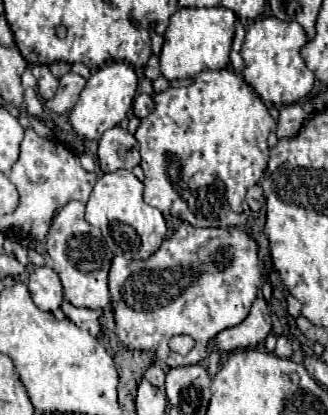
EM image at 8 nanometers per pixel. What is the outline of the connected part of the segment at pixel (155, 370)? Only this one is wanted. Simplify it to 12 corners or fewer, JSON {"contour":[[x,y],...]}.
{"contour":[[153,364],[143,378],[153,386],[165,384],[165,368]]}

